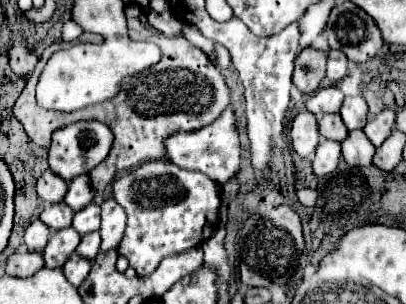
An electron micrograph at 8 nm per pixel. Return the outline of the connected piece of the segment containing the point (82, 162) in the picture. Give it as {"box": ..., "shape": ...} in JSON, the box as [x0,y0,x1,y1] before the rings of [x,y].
{"box":[49,120,113,182],"shape":[[[79,120],[75,124],[63,126],[55,130],[49,146],[49,168],[59,174],[63,180],[71,182],[75,176],[89,174],[91,168],[101,164],[113,144],[113,132],[109,130],[107,124],[97,122],[97,120]]]}

